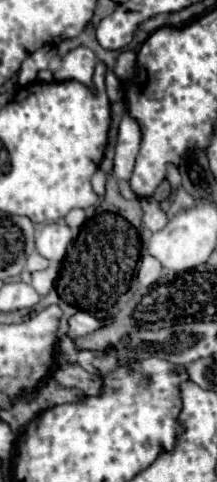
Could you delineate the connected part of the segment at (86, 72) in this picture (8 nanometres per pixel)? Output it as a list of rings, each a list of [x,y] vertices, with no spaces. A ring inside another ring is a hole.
[[[79,46],[63,58],[63,66],[55,72],[55,80],[77,80],[89,86],[93,82],[95,64],[97,64],[95,54],[89,48]]]

